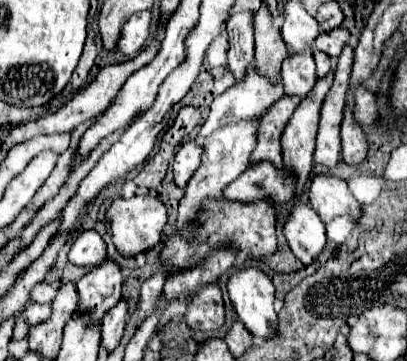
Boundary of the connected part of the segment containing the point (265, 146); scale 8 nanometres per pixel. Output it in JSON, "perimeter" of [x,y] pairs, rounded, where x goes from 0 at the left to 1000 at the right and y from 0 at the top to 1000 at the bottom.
{"perimeter":[[[688,269],[678,291],[668,291],[668,302],[658,302],[658,313],[639,330],[629,368],[629,407],[614,424],[614,463],[644,446],[668,452],[673,463],[693,463],[688,380],[732,285],[737,269]]]}

